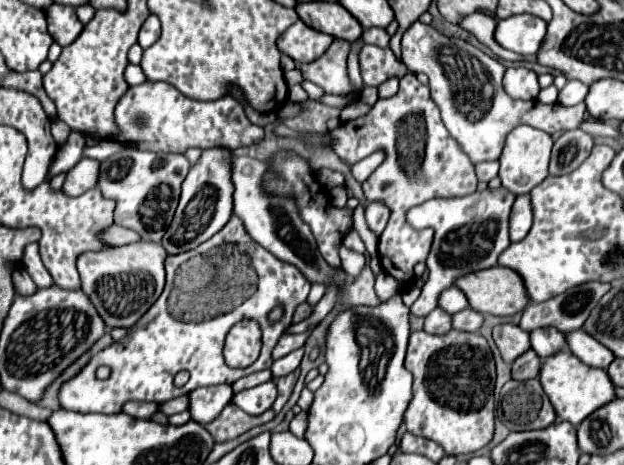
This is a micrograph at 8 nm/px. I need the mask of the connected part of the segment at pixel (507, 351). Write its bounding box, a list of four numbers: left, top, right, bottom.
[494,325,530,365]

